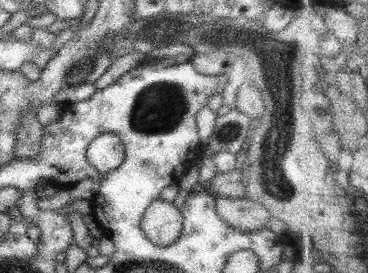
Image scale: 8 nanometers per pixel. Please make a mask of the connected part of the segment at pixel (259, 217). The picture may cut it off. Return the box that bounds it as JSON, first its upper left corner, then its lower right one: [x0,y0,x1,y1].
[215,197,269,233]

